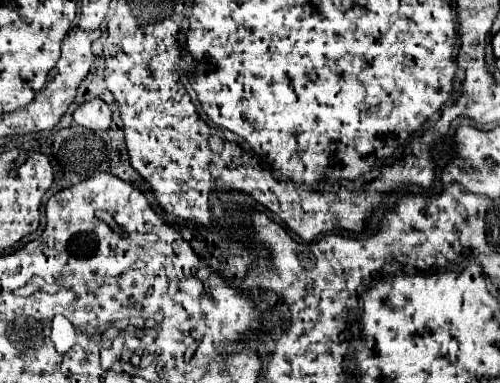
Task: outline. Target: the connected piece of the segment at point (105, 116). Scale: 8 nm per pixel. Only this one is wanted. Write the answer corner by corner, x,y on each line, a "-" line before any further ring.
91,99
77,107
73,119
89,131
107,131
111,127
111,109
101,99

